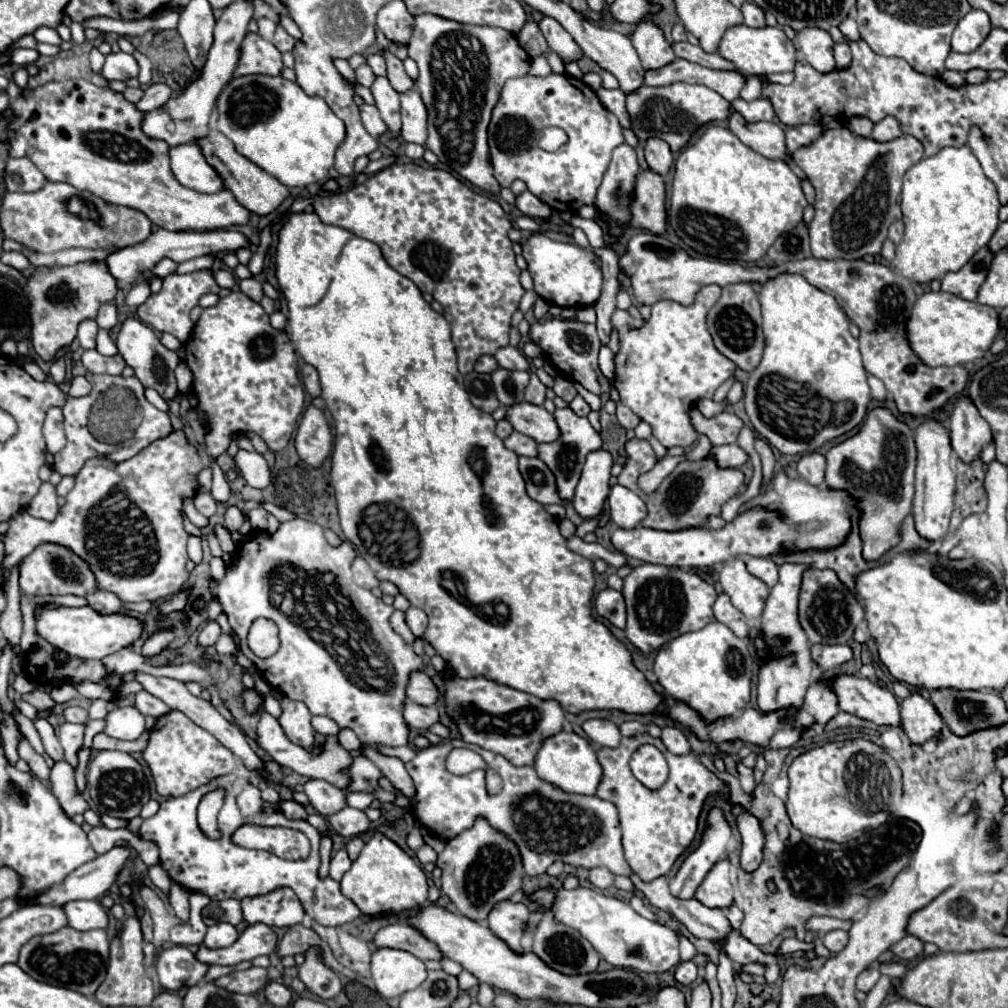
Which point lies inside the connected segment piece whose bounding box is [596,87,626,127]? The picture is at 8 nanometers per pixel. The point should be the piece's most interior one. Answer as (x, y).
(613, 99)

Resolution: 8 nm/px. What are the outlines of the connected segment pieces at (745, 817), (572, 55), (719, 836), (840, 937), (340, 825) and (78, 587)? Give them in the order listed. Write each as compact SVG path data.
M734 805L734 815L738 821L738 829L742 835L742 853L740 863L744 871L754 871L762 861L762 845L764 845L764 833L760 827L760 821L746 813L742 807Z
M544 17L540 23L540 29L550 45L552 51L556 51L556 55L564 61L564 63L570 63L570 61L578 61L584 57L582 49L576 45L576 41L570 37L570 33L556 21L556 19L550 19L550 17Z
M710 809L706 817L706 829L702 843L694 849L678 869L676 877L670 881L670 893L680 899L694 897L694 891L704 881L706 873L720 861L726 853L726 843L732 837L732 827L728 825L722 809Z
M830 931L822 937L822 943L832 951L838 953L844 949L844 945L848 943L848 933L846 931Z
M344 807L342 811L328 817L328 825L334 833L350 839L350 837L356 837L360 833L366 833L370 827L370 819L360 809Z
M38 545L28 557L24 557L18 565L20 569L20 589L26 595L88 595L98 589L96 577L92 577L92 569L82 557L76 557L64 545Z

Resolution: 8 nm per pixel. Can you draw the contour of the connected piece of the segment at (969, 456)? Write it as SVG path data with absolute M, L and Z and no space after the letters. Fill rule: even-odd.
M966 397L958 399L948 421L948 433L954 453L964 461L970 463L972 459L980 457L982 447L992 441L990 425L980 417L974 403Z

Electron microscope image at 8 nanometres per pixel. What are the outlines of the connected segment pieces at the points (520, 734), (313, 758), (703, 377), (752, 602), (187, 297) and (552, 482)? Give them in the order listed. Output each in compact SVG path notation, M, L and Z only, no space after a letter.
M484 677L446 681L446 713L458 723L466 743L500 753L512 765L534 765L542 741L560 733L564 723L564 711L556 701L544 701Z
M262 711L260 723L258 723L258 745L270 753L270 757L284 767L290 767L294 773L306 775L306 777L314 777L314 779L322 779L328 781L340 789L348 789L348 765L352 765L352 755L338 743L336 735L328 735L326 741L322 743L320 753L312 753L308 749L302 749L298 745L294 745L282 731L278 719L274 719L270 713Z
M708 285L700 289L694 305L690 307L684 307L674 301L658 301L656 305L652 305L650 319L646 319L640 329L630 329L620 335L618 353L614 357L614 365L616 365L614 389L620 393L620 401L652 427L654 437L664 447L680 445L688 449L696 443L698 433L696 429L692 429L690 409L696 405L698 399L712 399L714 391L736 371L736 365L732 365L732 361L728 361L714 347L712 335L708 333L706 327L708 309L718 301L718 297L720 297L720 287Z
M742 559L734 561L732 565L722 567L720 585L724 593L730 597L732 605L740 609L744 617L756 619L762 615L770 589L760 579L748 573Z
M202 269L202 271L196 271L196 273L188 273L188 275L178 275L178 273L172 273L168 277L164 277L164 283L162 283L162 289L158 293L152 293L148 297L146 303L142 303L136 313L138 313L138 319L146 325L150 325L152 329L156 331L162 331L162 333L172 333L174 337L178 337L182 343L188 341L190 337L190 331L194 327L192 319L190 319L190 311L192 307L198 305L200 297L204 293L218 293L220 287L218 283L214 281L214 273L212 269Z
M520 457L520 473L526 481L528 495L534 501L542 505L566 505L566 501L556 493L556 477L552 477L552 471L548 469L548 465L544 465L544 461L540 461L538 457Z

